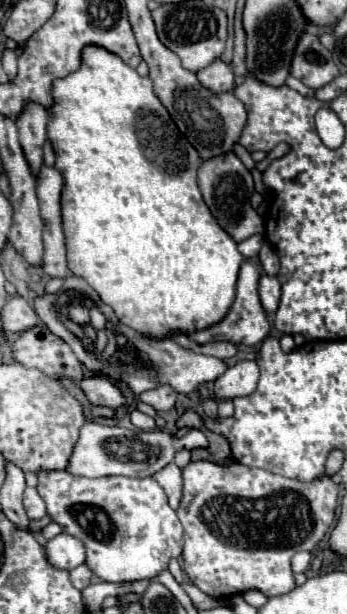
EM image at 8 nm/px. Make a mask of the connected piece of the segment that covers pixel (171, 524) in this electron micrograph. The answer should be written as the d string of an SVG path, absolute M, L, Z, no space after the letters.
M40 470L38 494L46 502L46 514L52 522L62 526L62 532L82 540L86 548L86 566L106 582L128 582L142 578L156 578L168 568L170 558L182 554L184 528L176 512L168 506L166 492L152 478L128 478L128 476L104 476L104 478L82 478L62 470Z

